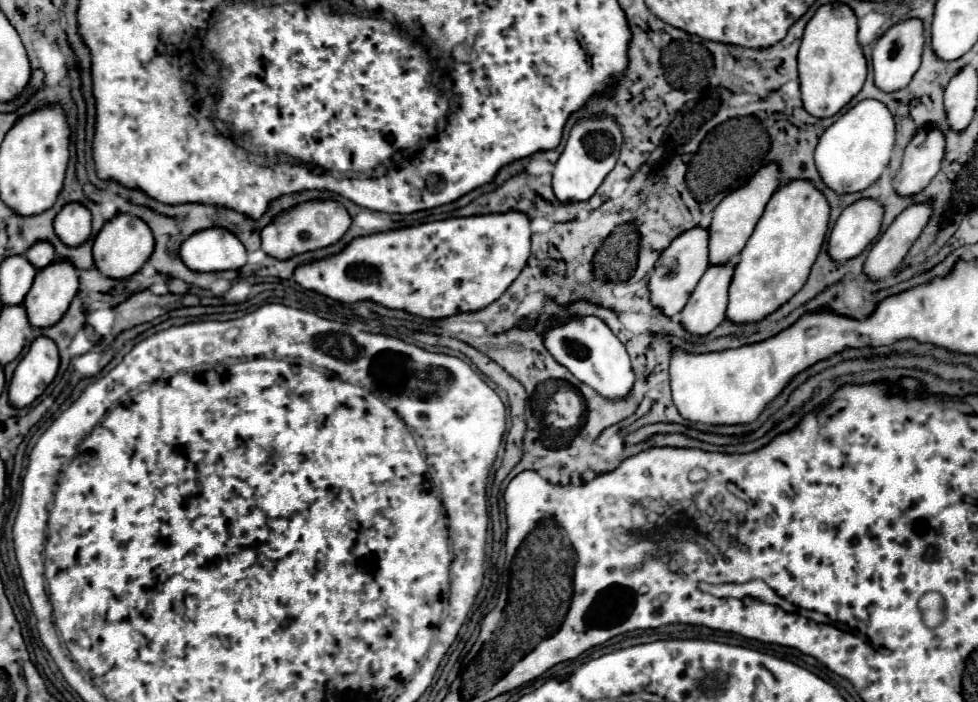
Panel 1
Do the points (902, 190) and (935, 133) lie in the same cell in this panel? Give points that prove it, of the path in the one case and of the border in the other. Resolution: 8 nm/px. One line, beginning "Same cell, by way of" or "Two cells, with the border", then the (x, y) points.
Same cell, by way of (920, 159)

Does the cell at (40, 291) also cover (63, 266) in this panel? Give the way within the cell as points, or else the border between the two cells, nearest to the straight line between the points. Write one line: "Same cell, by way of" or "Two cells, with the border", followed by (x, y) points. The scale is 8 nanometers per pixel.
Same cell, by way of (52, 280)

